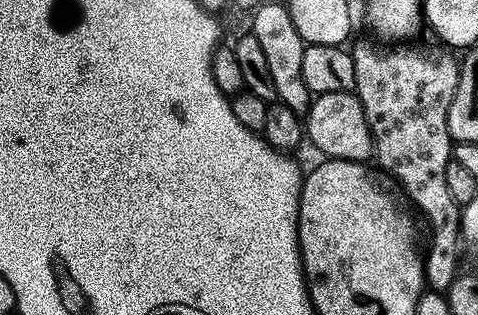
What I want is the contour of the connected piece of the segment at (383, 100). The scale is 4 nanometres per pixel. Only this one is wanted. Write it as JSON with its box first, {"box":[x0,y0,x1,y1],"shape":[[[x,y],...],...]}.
{"box":[350,40,460,294],"shape":[[[370,40],[360,41],[350,52],[354,67],[352,91],[364,106],[364,118],[368,118],[368,126],[374,139],[373,159],[378,160],[379,164],[377,167],[401,189],[405,199],[415,209],[418,207],[422,211],[422,216],[430,227],[430,252],[428,248],[424,256],[426,283],[433,291],[445,294],[450,291],[454,277],[460,272],[457,262],[458,244],[460,248],[460,206],[452,202],[452,194],[445,181],[448,162],[452,158],[448,106],[452,106],[452,94],[456,90],[460,64],[457,59],[453,60],[449,56],[449,51],[421,52],[418,48],[406,48],[410,46],[394,46],[391,47],[394,48],[391,52],[385,52],[382,48],[374,48],[375,41]]]}

